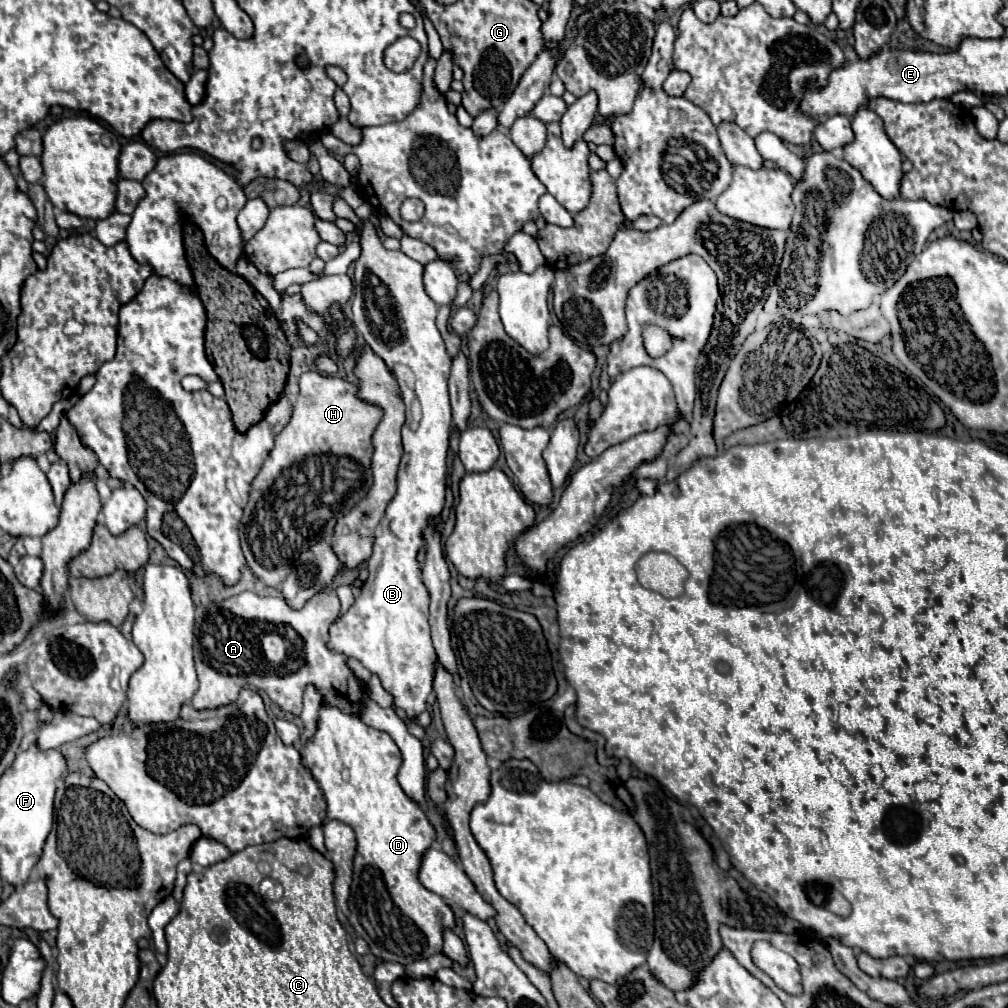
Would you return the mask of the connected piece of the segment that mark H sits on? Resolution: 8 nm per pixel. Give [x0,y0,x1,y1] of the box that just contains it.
[240,372,382,588]

